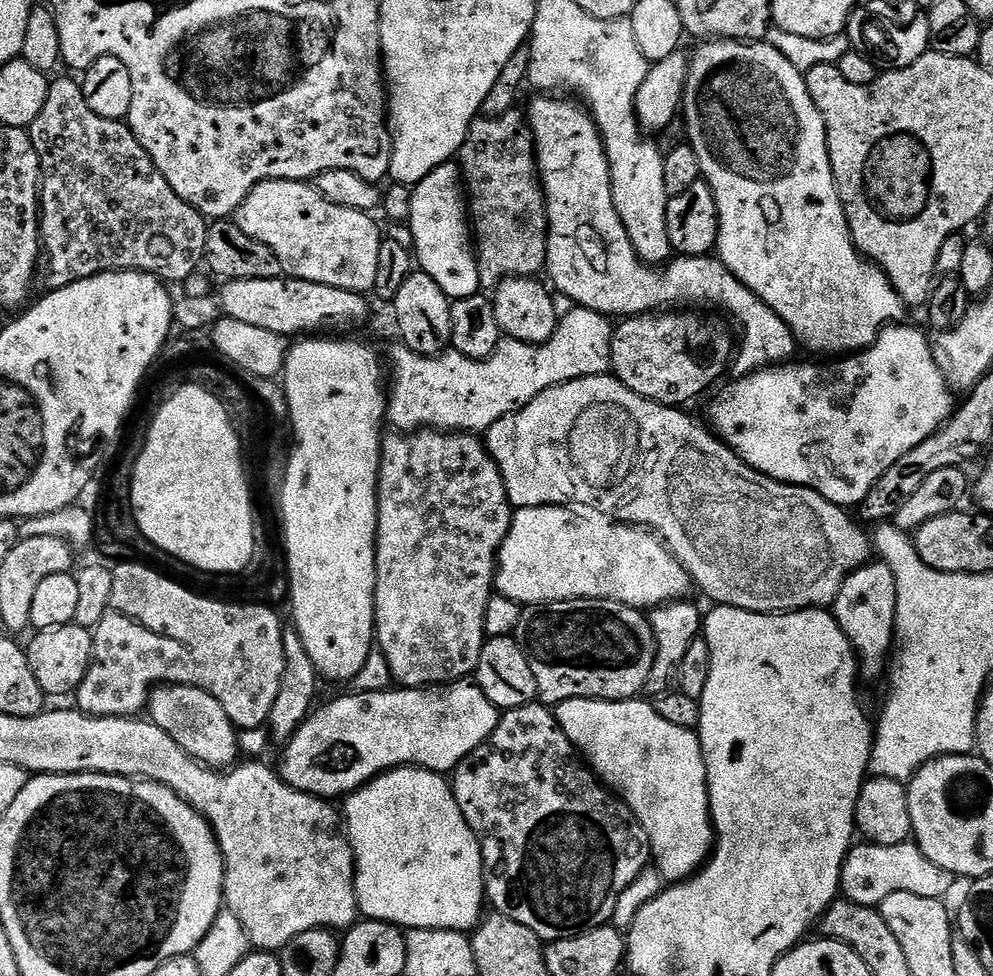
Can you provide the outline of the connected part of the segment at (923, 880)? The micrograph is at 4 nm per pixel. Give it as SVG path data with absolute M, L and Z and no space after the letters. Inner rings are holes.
M867 842L857 843L849 848L848 857L844 860L840 875L840 891L843 899L875 908L890 894L919 894L921 898L944 900L954 884L954 877L942 866L934 866L926 854L909 842L898 846L878 846Z

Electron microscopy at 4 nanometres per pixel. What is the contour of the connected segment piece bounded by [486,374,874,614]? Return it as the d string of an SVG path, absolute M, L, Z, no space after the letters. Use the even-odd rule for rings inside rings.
M605 374L571 380L538 394L534 402L530 402L514 414L502 417L498 422L494 422L494 426L488 428L486 447L502 474L502 482L506 482L506 494L513 509L547 504L593 508L595 512L611 516L619 523L635 524L648 529L649 532L655 532L672 551L676 561L690 574L693 585L697 589L701 588L712 599L713 605L729 604L742 610L773 614L802 612L805 608L827 609L838 598L841 582L854 570L873 559L874 549L869 533L864 533L865 529L855 519L852 521L844 513L847 511L841 505L830 503L826 498L822 498L822 494L797 484L783 484L781 480L775 480L756 468L751 468L729 444L717 437L703 419L701 420L695 420L688 410L642 398L615 376Z

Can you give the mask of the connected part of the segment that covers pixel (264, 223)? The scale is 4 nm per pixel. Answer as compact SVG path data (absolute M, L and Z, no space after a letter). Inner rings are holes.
M269 178L261 180L259 184L253 184L250 194L240 200L240 205L234 217L234 223L238 226L238 230L243 230L244 233L250 234L250 238L258 238L258 242L263 242L265 246L270 246L270 250L274 250L274 255L278 258L278 262L282 262L282 270L285 277L293 280L314 282L322 286L334 286L338 290L350 290L351 292L363 292L365 294L371 293L378 275L379 248L382 241L382 228L380 232L379 226L372 221L373 217L367 212L350 210L346 206L334 206L334 202L327 200L311 183L303 184L300 180L276 179Z

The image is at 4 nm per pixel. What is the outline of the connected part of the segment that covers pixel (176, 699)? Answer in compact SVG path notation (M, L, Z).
M181 684L159 685L149 695L146 712L153 724L166 730L190 758L205 768L227 770L237 763L241 755L238 729L222 710L218 698L206 694L206 690Z

